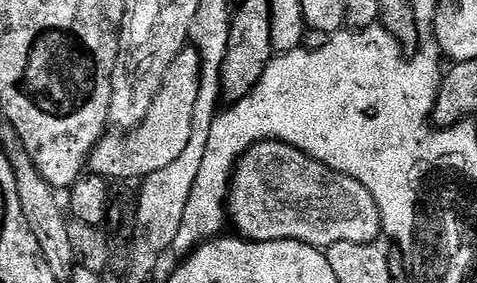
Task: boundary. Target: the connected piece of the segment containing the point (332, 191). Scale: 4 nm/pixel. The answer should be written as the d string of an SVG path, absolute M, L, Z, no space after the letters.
M267 139L261 143L254 144L253 147L242 158L236 162L236 169L232 173L232 181L228 189L228 205L227 214L236 222L236 227L241 236L250 239L254 243L265 243L266 241L302 241L311 247L319 247L326 249L335 243L342 241L350 241L351 243L376 243L380 235L380 219L382 220L382 212L380 204L374 201L374 197L364 186L358 181L354 181L354 177L346 177L342 173L338 173L334 169L330 169L326 165L322 165L314 157L310 157L306 153L302 153L297 147L291 147L289 143L279 143L277 139Z

